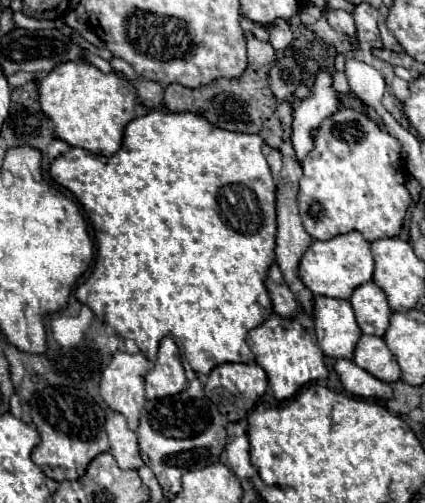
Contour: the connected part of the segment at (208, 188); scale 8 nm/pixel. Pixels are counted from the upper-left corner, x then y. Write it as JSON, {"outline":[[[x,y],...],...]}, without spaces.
{"outline":[[[155,109],[143,117],[135,117],[133,121],[129,121],[129,125],[125,127],[123,145],[115,155],[111,155],[111,157],[93,155],[81,147],[71,147],[69,151],[61,153],[51,163],[49,177],[55,183],[59,183],[61,187],[69,189],[79,199],[79,203],[83,205],[85,213],[91,219],[95,239],[97,239],[97,255],[99,257],[95,259],[95,267],[93,267],[89,279],[77,287],[75,297],[83,305],[87,305],[99,321],[111,325],[117,331],[117,335],[121,335],[123,339],[133,339],[137,343],[137,347],[141,349],[141,353],[149,361],[155,361],[159,341],[163,337],[171,337],[177,343],[181,355],[191,365],[191,369],[199,375],[201,373],[207,375],[213,367],[223,365],[223,363],[255,363],[255,355],[247,347],[245,337],[251,329],[261,325],[273,313],[273,305],[271,305],[271,299],[267,295],[263,281],[265,281],[265,273],[267,273],[269,265],[275,261],[273,235],[277,231],[277,225],[275,225],[275,215],[277,215],[275,213],[275,183],[271,179],[269,165],[261,153],[261,145],[263,145],[263,139],[259,135],[235,133],[235,131],[227,131],[221,127],[213,127],[213,123],[209,123],[199,113],[171,113],[171,111]]]}

